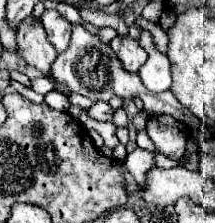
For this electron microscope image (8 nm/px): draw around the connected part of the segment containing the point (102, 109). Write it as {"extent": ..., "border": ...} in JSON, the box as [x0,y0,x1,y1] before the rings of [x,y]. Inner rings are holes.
{"extent":[88,102,114,122],"border":[[[96,102],[96,104],[88,110],[88,114],[90,114],[92,118],[100,120],[100,122],[108,122],[108,120],[112,120],[114,110],[108,106],[108,102]]]}

